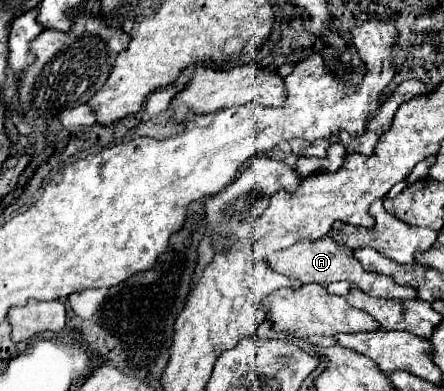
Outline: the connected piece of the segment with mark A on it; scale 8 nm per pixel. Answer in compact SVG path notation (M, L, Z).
M329 235L321 237L317 241L311 243L301 243L295 247L289 247L285 251L273 253L269 257L269 265L273 265L275 271L289 275L293 279L299 279L301 283L321 283L321 285L329 285L335 281L351 281L355 283L363 293L371 295L371 297L385 297L385 299L395 299L395 301L407 301L407 299L419 299L417 291L409 285L397 285L389 275L381 275L381 273L369 273L361 267L361 263L355 259L353 249L337 245Z

